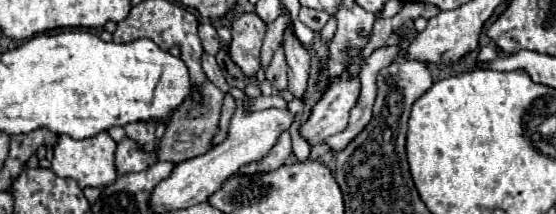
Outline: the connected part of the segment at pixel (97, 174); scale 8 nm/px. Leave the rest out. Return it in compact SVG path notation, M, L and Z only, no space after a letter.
M107 131L89 137L89 139L71 139L69 135L59 135L59 141L55 145L55 155L53 155L53 171L59 177L71 177L79 183L81 189L89 187L107 187L117 179L115 173L115 147L117 143L111 139Z

